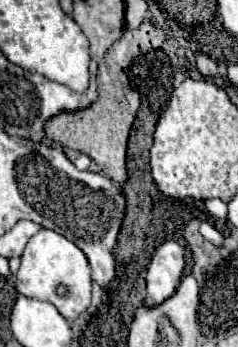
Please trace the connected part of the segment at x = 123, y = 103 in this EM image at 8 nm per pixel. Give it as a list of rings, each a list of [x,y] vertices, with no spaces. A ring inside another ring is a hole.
[[[144,21],[138,29],[126,31],[124,37],[112,45],[112,49],[106,53],[104,61],[98,67],[98,91],[100,91],[98,101],[84,111],[60,113],[52,117],[46,123],[46,137],[54,143],[62,143],[62,147],[70,147],[80,153],[86,153],[106,177],[110,177],[116,183],[124,183],[128,177],[126,173],[128,133],[134,123],[134,111],[138,111],[138,105],[140,105],[140,93],[138,93],[138,87],[132,85],[130,81],[128,69],[134,61],[142,59],[150,49],[160,49],[166,35],[188,39],[188,33],[176,23],[170,23],[168,33],[148,21]]]

